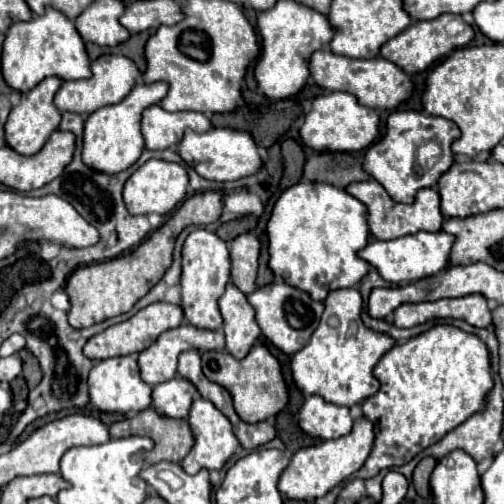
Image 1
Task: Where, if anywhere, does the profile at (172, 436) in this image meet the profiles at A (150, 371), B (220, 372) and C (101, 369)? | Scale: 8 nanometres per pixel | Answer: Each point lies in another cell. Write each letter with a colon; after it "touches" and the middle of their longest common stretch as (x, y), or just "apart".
A: apart
B: apart
C: touches (142, 410)

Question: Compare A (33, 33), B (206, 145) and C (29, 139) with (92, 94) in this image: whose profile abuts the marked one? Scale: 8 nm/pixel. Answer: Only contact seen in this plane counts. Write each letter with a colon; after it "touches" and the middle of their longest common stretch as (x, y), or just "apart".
A: touches (82, 78)
B: apart
C: touches (55, 95)

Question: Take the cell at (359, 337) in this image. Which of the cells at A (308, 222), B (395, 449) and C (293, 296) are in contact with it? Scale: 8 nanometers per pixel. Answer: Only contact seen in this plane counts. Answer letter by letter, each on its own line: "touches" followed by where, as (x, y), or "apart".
A: touches (339, 288)
B: touches (375, 376)
C: touches (313, 331)

